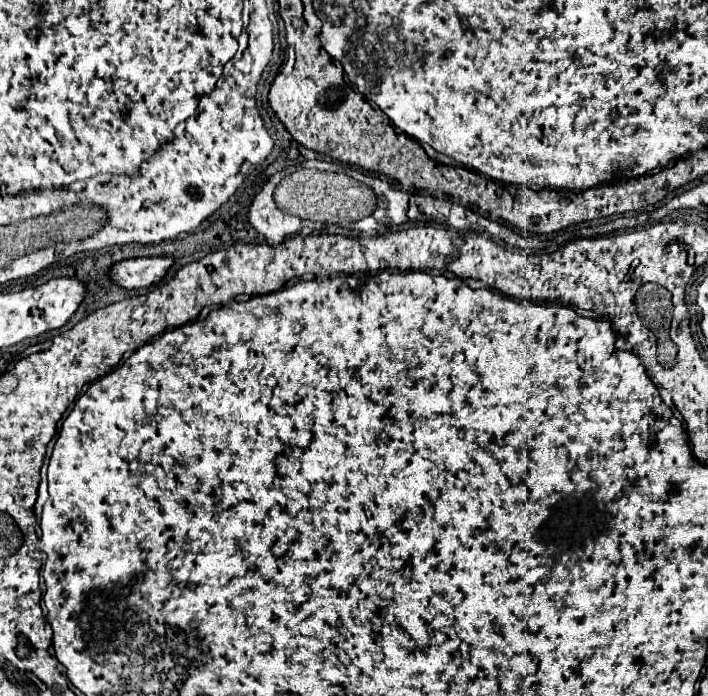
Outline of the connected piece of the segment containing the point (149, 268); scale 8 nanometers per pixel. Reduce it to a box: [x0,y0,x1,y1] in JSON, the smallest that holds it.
[110,256,174,290]

